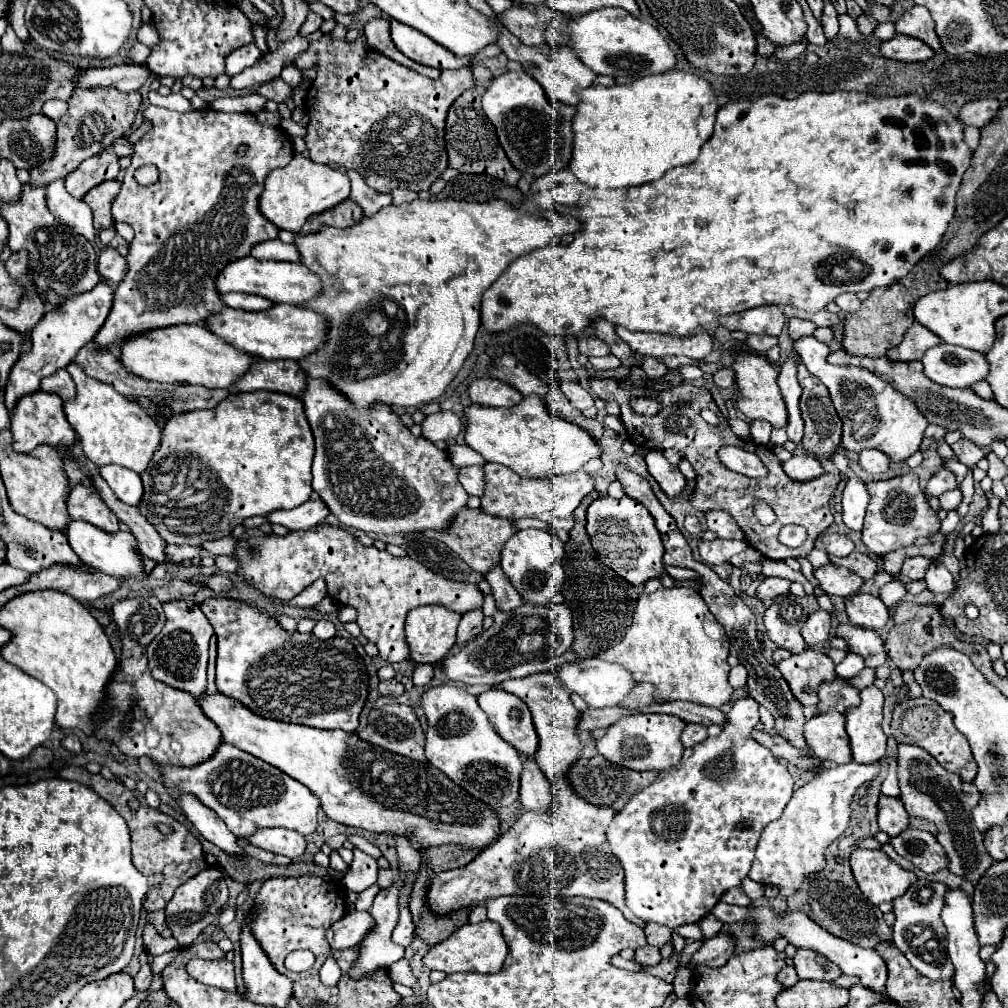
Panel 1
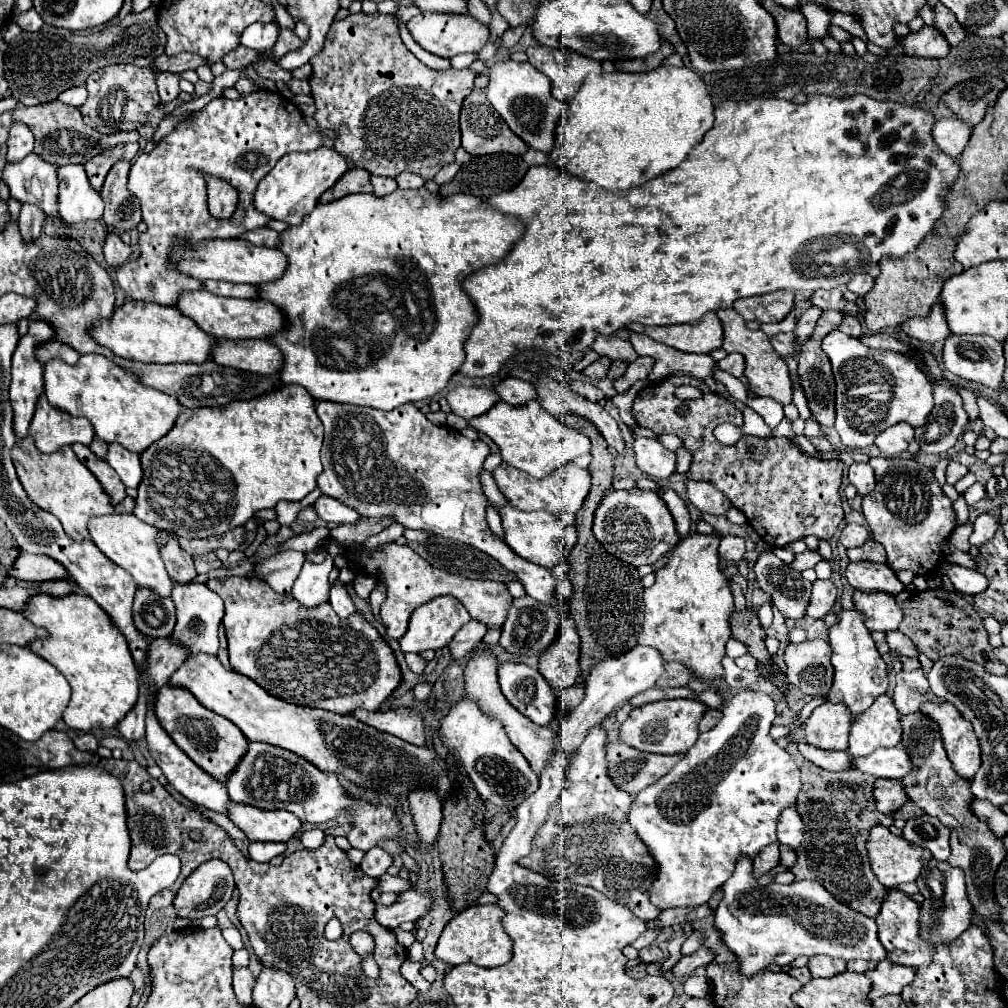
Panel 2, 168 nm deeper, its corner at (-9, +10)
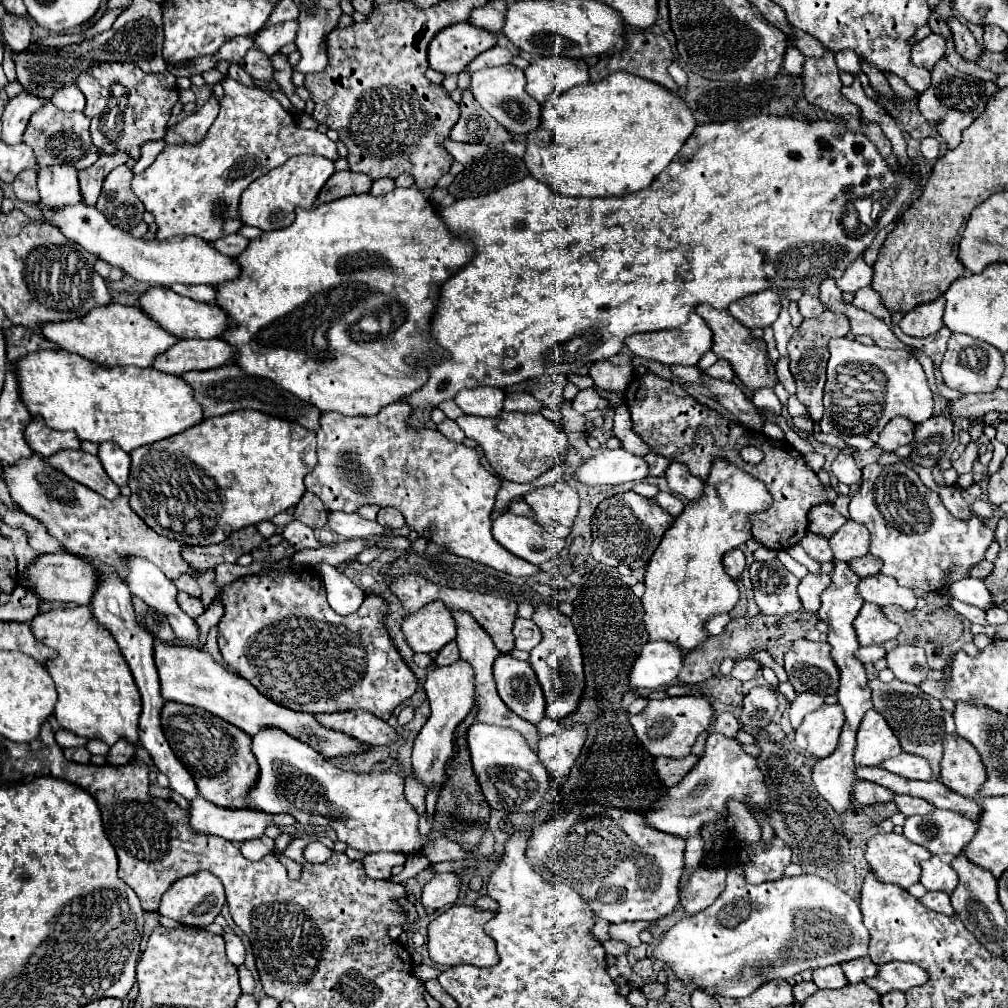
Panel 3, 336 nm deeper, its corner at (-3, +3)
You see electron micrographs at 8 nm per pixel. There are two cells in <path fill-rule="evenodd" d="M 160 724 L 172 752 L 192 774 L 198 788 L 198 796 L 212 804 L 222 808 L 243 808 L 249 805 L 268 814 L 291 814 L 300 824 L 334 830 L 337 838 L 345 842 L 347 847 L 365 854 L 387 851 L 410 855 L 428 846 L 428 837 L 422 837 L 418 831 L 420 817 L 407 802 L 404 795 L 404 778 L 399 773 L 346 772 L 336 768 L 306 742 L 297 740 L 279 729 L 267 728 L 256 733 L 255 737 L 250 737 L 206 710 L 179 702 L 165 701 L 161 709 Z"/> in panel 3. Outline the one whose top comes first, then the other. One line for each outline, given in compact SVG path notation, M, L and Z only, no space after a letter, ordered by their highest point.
M165 701L160 724L172 752L187 768L198 788L198 796L222 808L243 808L248 805L248 793L258 780L259 767L251 753L252 737L210 712Z
M275 728L264 729L252 737L251 753L259 767L258 780L247 796L251 808L268 814L291 814L300 824L334 830L337 838L345 842L347 847L365 854L387 851L410 855L428 846L428 837L422 837L418 831L420 817L407 802L404 795L404 778L399 773L356 773L340 770L306 742Z

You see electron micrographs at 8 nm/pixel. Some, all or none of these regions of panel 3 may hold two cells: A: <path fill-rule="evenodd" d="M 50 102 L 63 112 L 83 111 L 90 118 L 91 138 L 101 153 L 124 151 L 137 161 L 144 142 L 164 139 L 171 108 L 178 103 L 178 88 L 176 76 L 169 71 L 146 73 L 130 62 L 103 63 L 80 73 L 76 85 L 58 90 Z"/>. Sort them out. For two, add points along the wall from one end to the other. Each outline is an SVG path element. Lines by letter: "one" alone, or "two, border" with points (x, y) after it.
A: two, border (76, 84), (85, 98), (83, 110)

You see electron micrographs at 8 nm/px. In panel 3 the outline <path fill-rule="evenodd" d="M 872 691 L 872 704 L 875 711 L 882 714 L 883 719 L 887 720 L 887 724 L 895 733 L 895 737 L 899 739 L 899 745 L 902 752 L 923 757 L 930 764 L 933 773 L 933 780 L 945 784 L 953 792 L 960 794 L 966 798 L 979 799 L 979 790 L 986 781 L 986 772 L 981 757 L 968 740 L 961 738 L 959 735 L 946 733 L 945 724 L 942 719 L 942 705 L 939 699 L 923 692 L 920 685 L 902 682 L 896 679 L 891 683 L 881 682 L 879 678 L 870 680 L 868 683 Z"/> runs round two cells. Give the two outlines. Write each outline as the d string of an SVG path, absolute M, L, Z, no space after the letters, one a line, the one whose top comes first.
M879 678L868 683L872 691L872 704L875 711L882 714L883 719L899 739L902 752L923 757L930 764L933 780L942 783L941 759L943 756L942 743L946 729L942 719L942 705L939 699L923 692L920 685L902 682L896 679L891 683L881 682Z
M945 733L942 748L942 784L960 796L979 799L986 772L973 745L959 735Z

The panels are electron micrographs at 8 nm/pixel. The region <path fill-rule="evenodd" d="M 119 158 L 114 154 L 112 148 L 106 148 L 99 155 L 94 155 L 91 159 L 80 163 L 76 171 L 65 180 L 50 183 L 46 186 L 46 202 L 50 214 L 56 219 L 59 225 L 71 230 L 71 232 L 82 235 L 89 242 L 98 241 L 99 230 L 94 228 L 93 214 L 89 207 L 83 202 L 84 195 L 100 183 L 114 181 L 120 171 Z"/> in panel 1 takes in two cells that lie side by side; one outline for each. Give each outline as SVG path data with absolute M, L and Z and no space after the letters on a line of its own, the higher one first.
M106 148L99 155L80 163L76 171L65 179L65 188L69 195L83 199L84 195L100 183L114 181L120 171L119 158L112 148Z
M65 180L46 186L46 202L50 214L59 225L82 235L89 242L98 241L99 230L94 228L93 214L83 199L72 197L65 188Z

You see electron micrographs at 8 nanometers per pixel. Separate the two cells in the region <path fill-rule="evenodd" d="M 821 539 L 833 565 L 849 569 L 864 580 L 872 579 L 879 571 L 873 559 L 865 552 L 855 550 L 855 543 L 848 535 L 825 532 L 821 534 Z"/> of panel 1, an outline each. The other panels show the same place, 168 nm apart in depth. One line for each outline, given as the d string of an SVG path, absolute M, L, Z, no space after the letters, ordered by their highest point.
M825 532L821 534L821 539L829 556L846 557L855 551L855 543L848 535Z
M855 550L846 557L829 556L829 559L830 563L833 563L833 565L849 569L849 571L852 571L852 573L864 580L872 579L879 571L877 563L868 557L865 552Z

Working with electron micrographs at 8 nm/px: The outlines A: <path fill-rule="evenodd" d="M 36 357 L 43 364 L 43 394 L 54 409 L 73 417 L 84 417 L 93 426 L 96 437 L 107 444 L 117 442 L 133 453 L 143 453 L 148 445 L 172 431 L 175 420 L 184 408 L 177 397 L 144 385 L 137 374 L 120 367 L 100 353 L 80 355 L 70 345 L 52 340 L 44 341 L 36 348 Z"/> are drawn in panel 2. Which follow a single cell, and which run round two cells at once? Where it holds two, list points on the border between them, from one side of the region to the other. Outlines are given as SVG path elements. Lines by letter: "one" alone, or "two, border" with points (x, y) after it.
A: two, border (80, 355), (73, 364), (60, 357), (51, 358), (43, 364)

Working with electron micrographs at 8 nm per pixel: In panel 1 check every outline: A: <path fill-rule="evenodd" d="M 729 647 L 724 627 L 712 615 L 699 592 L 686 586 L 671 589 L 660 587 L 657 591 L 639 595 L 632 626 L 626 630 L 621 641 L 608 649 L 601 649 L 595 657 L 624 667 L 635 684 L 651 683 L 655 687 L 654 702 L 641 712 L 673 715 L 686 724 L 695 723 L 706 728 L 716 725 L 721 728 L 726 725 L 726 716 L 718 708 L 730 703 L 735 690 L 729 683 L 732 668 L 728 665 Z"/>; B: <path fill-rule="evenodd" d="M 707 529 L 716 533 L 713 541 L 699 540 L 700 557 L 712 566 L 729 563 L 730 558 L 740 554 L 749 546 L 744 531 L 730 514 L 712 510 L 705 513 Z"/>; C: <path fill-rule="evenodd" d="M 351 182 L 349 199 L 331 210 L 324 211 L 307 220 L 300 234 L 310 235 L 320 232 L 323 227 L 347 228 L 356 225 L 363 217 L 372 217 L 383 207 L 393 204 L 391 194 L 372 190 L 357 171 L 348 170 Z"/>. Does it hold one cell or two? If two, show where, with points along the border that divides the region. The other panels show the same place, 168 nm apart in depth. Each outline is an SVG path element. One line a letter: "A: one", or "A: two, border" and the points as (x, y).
A: two, border (654, 702), (689, 701), (717, 708)
B: two, border (717, 538), (731, 539), (744, 540)
C: two, border (349, 197), (360, 207), (364, 215)

